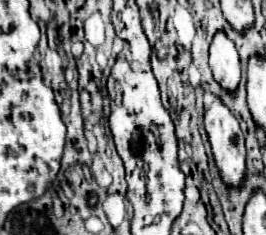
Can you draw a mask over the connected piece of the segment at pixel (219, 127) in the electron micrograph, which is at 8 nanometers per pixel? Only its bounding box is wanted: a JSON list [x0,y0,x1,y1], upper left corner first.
[204,97,244,187]

